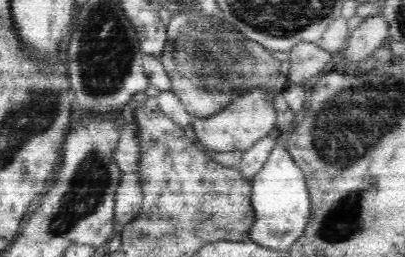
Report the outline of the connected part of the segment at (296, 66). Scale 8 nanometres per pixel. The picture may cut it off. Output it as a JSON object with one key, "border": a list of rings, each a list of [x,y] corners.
{"border":[[[316,41],[299,42],[290,49],[290,70],[287,81],[308,87],[312,80],[329,69],[334,54],[325,51]]]}

